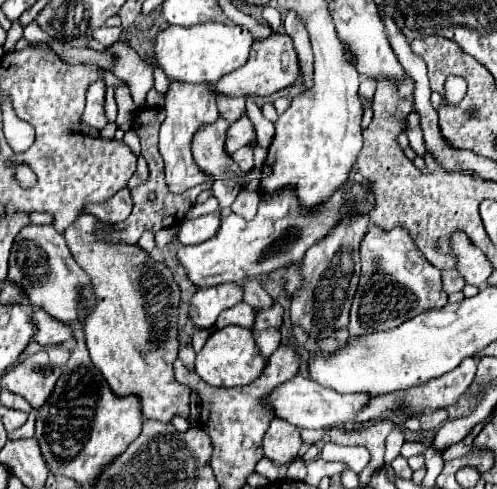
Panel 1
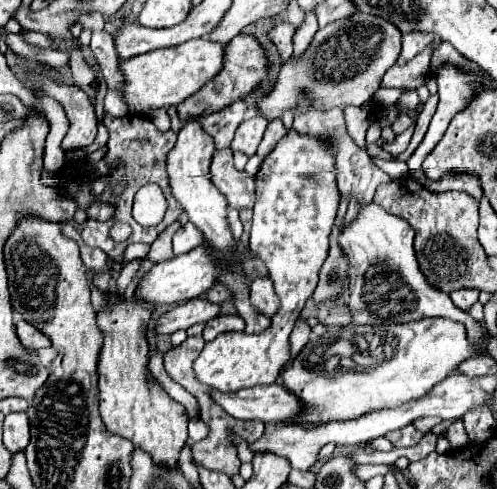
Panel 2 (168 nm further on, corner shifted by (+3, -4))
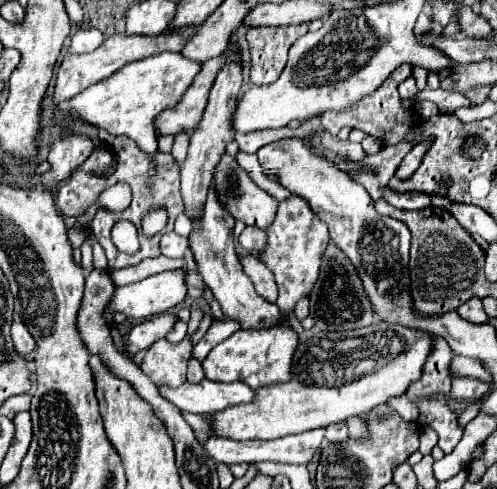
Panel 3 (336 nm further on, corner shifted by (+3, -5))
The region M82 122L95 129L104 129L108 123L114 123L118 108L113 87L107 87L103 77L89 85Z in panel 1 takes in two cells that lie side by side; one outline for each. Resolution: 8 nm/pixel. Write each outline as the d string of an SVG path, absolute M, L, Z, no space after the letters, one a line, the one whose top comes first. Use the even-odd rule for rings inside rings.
M103 77L92 82L86 93L86 102L82 122L95 129L104 129L108 125L108 119L104 111L104 95L106 95L106 82Z
M113 87L106 88L106 95L104 95L104 111L106 113L108 123L114 123L118 114L117 102L115 99L115 91Z

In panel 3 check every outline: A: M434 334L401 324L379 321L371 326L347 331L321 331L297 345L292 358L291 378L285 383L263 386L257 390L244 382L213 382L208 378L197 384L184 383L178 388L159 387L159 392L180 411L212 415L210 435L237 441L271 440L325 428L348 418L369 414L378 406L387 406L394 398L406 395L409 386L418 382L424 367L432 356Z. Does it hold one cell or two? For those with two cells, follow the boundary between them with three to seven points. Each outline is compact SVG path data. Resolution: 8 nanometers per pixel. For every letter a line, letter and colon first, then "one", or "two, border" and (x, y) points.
A: two, border (254, 390), (250, 401), (231, 405), (211, 414)

